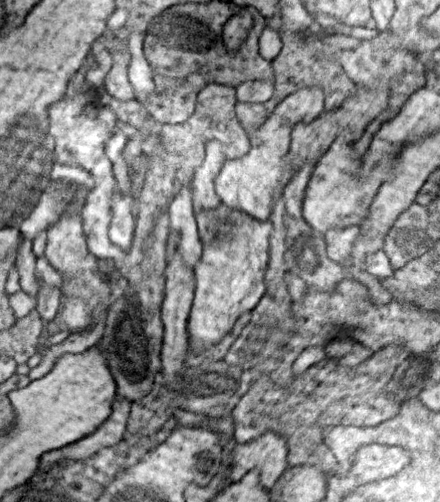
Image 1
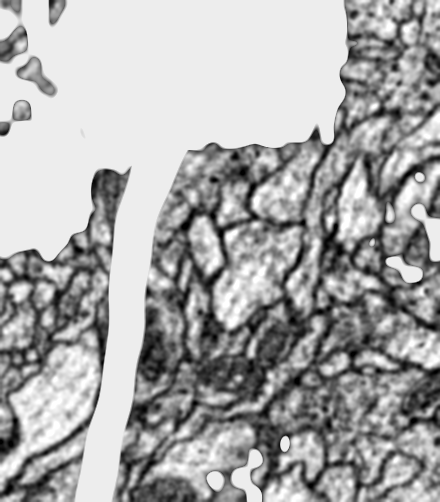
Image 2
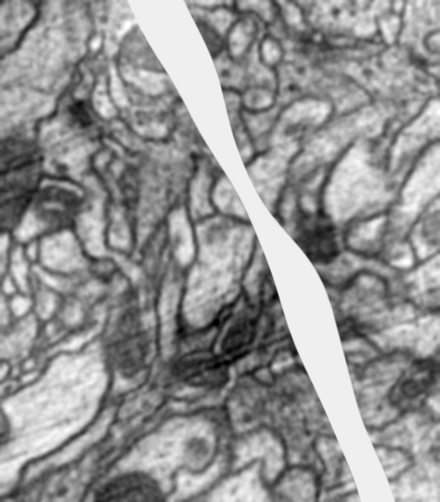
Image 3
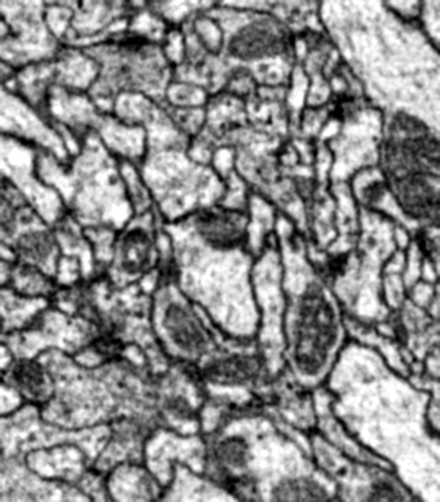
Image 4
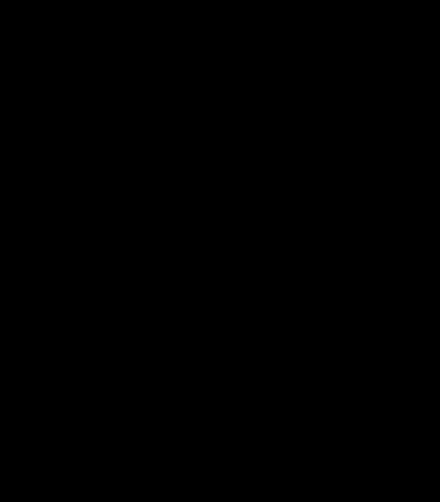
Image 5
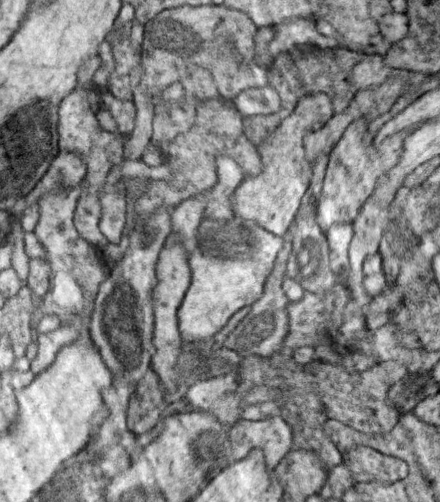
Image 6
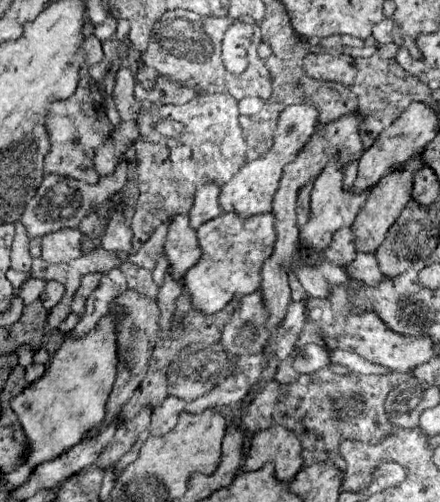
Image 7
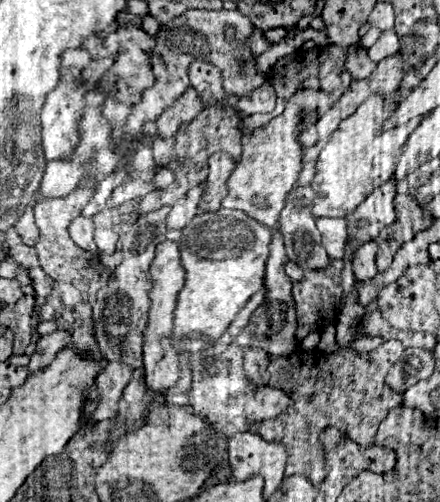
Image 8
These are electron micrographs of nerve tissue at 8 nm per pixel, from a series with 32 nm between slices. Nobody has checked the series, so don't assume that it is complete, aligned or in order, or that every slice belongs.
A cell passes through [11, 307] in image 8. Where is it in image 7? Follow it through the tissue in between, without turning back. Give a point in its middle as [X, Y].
[28, 332]

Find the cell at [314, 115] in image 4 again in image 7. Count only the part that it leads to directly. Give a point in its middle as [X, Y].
[213, 149]

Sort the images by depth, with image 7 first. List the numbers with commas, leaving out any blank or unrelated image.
7, 2, 3, 1, 4, 6, 8

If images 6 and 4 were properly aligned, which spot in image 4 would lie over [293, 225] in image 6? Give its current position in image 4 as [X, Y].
[156, 213]

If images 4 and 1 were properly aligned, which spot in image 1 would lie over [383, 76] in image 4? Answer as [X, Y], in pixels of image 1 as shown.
[45, 70]

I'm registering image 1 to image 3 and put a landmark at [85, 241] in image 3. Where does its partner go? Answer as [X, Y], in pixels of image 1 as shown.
[91, 236]

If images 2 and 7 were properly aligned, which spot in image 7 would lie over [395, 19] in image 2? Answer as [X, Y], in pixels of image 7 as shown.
[367, 16]

